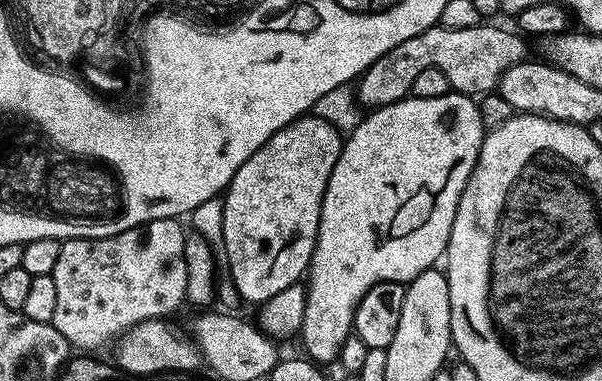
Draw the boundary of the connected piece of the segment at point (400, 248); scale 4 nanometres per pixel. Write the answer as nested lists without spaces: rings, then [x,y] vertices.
[[[455,92],[434,96],[433,98],[417,98],[415,96],[399,98],[389,106],[375,107],[369,114],[372,114],[369,118],[368,115],[361,117],[359,124],[343,139],[340,155],[334,164],[334,172],[330,172],[330,180],[326,184],[320,223],[318,224],[318,240],[312,253],[312,263],[308,265],[306,275],[306,289],[308,291],[306,316],[302,320],[299,337],[304,338],[304,346],[308,349],[305,350],[307,357],[317,364],[325,364],[324,362],[335,363],[339,359],[342,344],[354,330],[352,321],[356,315],[356,305],[362,300],[362,296],[366,296],[366,292],[370,292],[370,288],[374,284],[379,282],[403,282],[405,284],[413,282],[422,272],[433,269],[439,263],[436,262],[439,258],[441,261],[445,257],[456,209],[460,203],[462,192],[476,167],[476,161],[480,155],[480,149],[484,143],[486,133],[477,99],[467,94]]]

